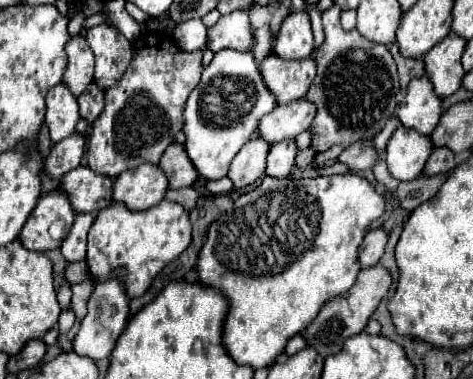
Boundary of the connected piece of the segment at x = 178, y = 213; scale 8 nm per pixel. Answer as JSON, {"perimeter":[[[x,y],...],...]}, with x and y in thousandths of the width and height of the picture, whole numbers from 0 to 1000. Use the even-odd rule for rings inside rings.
{"perimeter":[[[347,528],[313,554],[279,559],[266,538],[258,544],[258,533],[237,533],[237,544],[211,554],[186,612],[182,691],[199,734],[220,734],[249,702],[271,707],[262,749],[271,760],[271,781],[283,786],[300,781],[313,765],[321,734],[355,691],[381,675],[402,649],[402,639],[406,639],[402,575],[381,538]]]}

